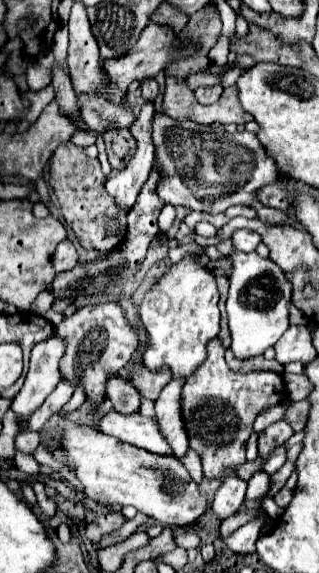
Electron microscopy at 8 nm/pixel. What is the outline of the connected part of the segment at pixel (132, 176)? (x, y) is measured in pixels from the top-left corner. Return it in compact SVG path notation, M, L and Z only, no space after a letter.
M146 102L140 108L140 116L130 128L130 134L134 136L134 140L138 140L138 150L134 152L134 158L130 158L126 168L116 172L106 182L108 194L114 196L120 206L126 206L126 208L134 206L138 192L152 170L154 144L150 142L150 122L154 122L154 114L156 114L156 108L152 102Z

